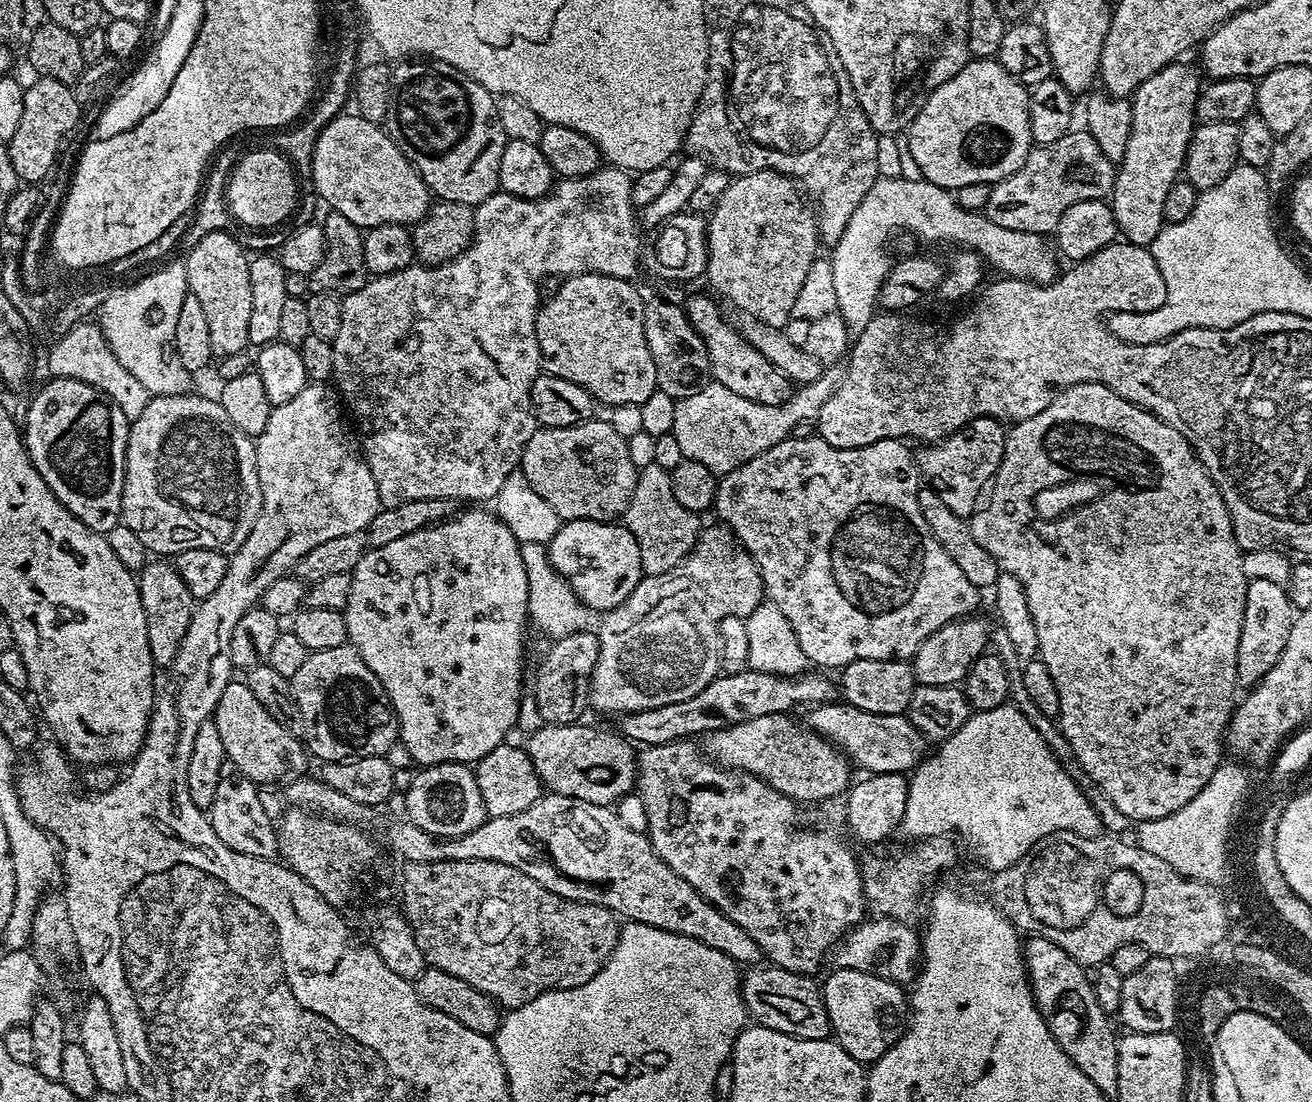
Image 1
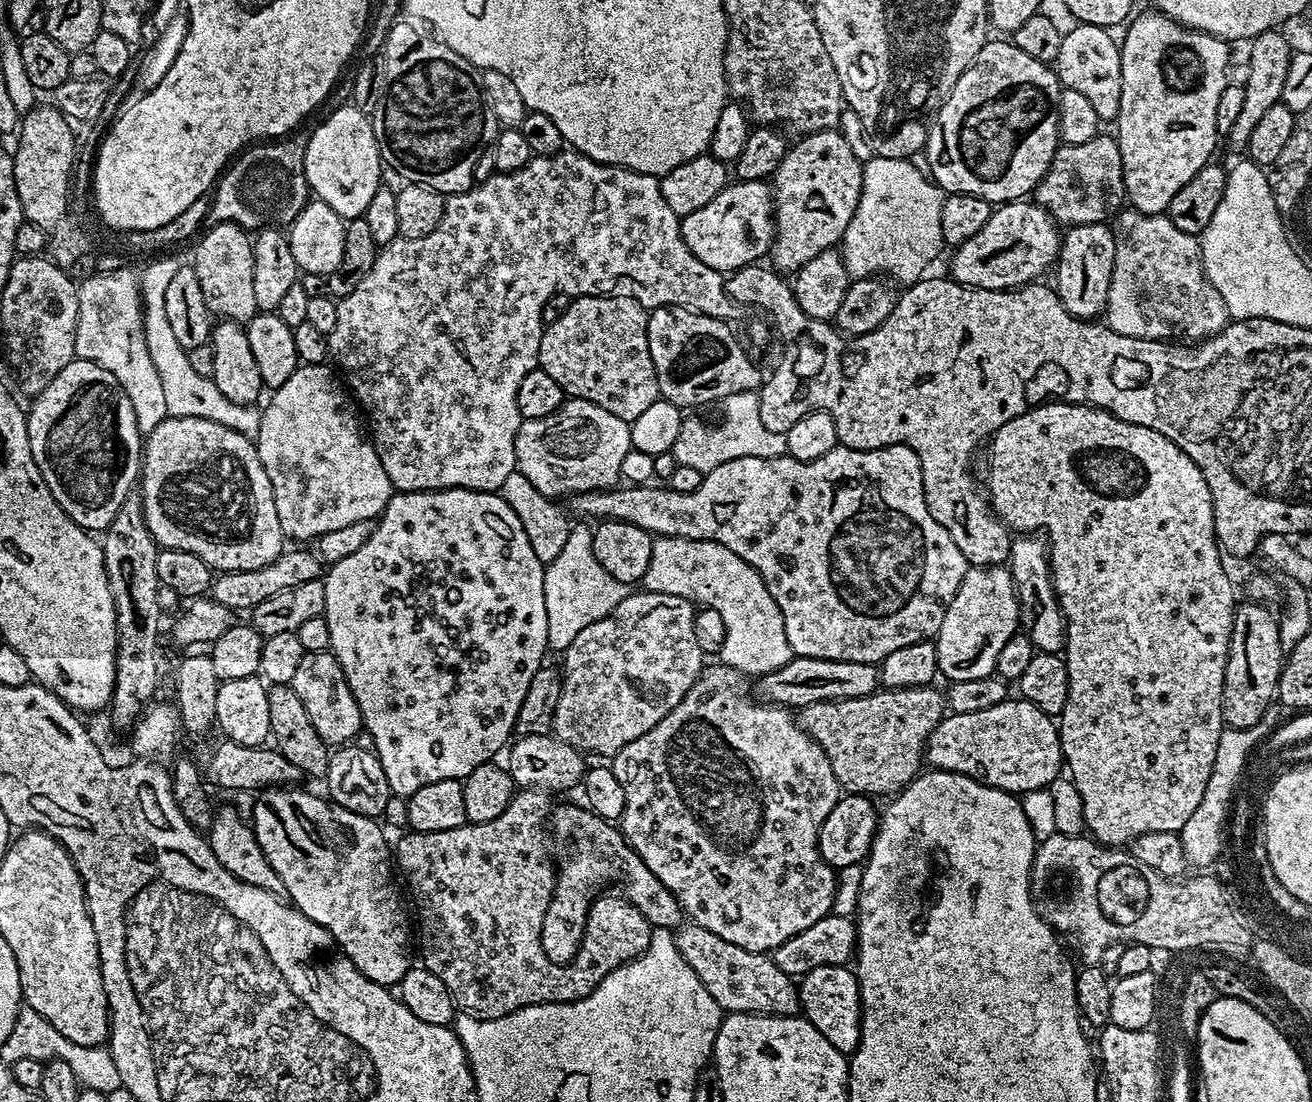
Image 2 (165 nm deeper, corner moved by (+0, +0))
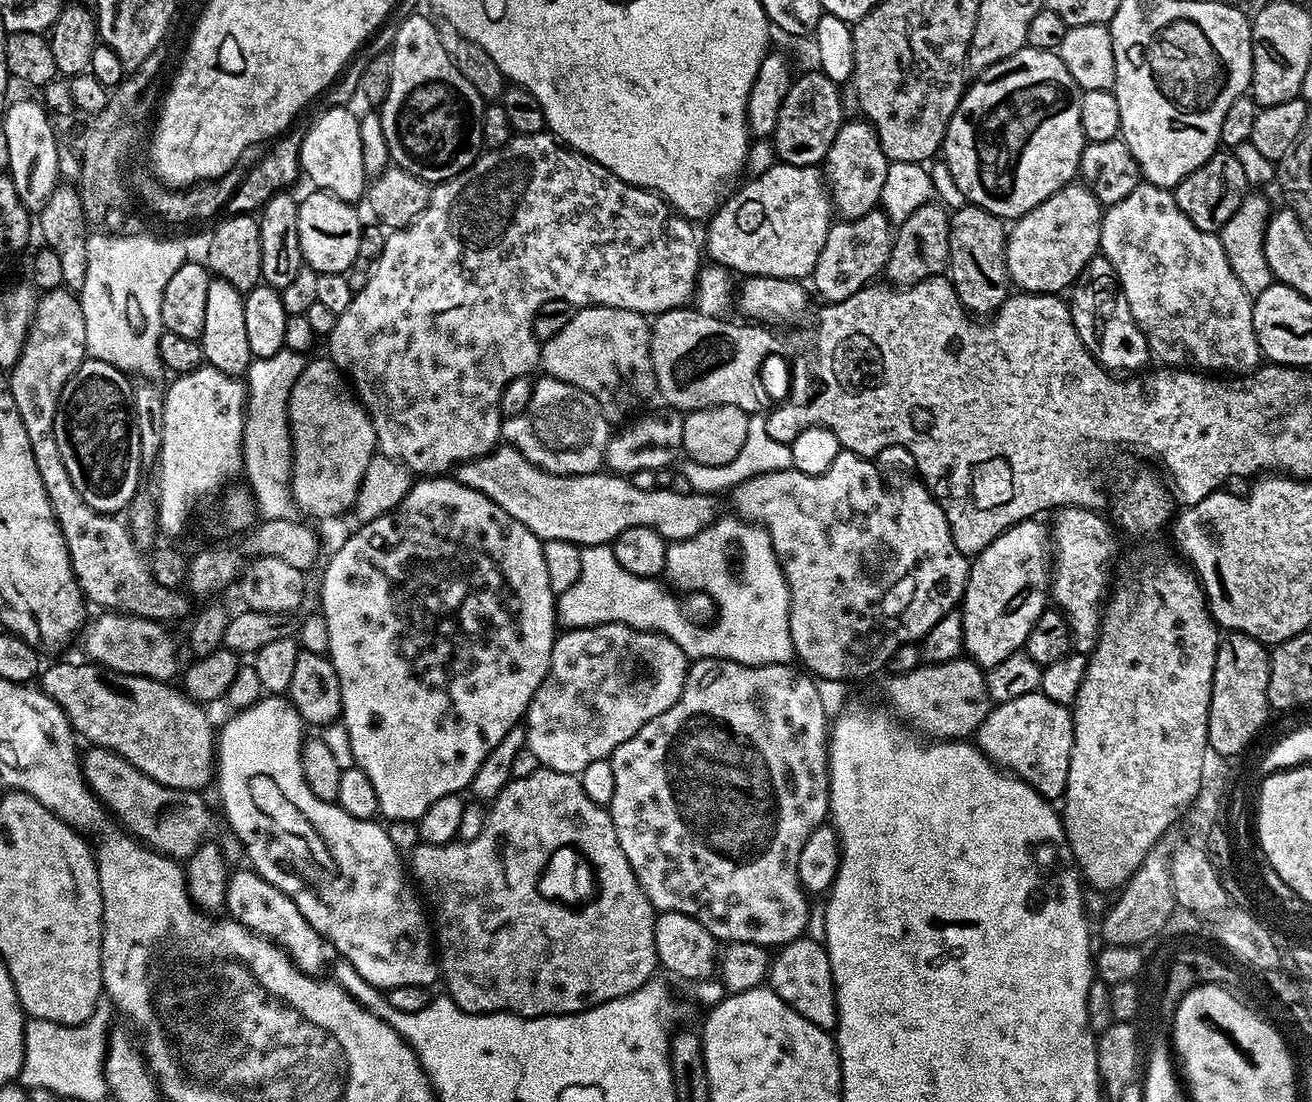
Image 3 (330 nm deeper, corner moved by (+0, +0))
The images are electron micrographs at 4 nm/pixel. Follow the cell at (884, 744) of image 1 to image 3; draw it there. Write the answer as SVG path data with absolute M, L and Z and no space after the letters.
M1031 692L1022 694L1022 698L1014 698L1011 702L989 707L986 718L978 726L974 734L974 743L997 768L1007 770L1018 780L1034 789L1037 794L1043 796L1049 802L1061 799L1066 790L1066 778L1070 770L1070 750L1074 742L1074 730L1072 729L1072 713L1067 707L1058 702L1050 702L1044 693Z

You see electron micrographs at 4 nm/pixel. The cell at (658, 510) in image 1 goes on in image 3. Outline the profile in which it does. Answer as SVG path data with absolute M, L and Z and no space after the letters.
M721 515L712 521L707 528L703 528L698 534L694 534L685 540L671 541L666 550L666 566L664 571L667 579L672 579L680 588L685 588L688 592L705 592L711 599L713 605L724 604L724 636L728 636L728 648L704 648L704 652L720 652L717 660L737 660L739 664L787 664L793 659L792 639L790 638L790 594L788 593L788 583L784 577L784 572L780 569L778 558L774 554L774 546L770 542L770 534L763 528L749 521L741 520L735 515Z

